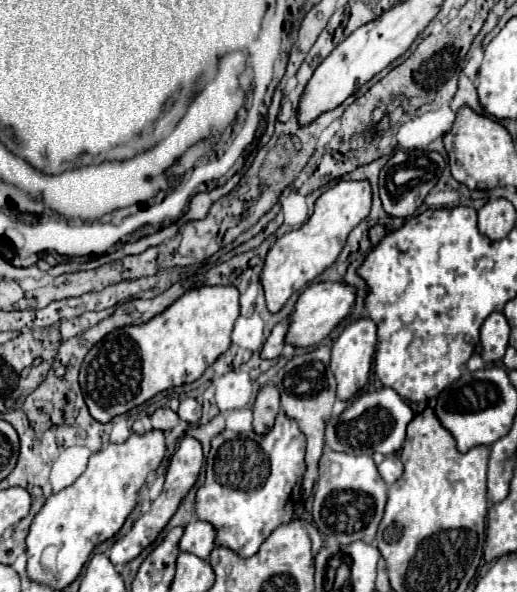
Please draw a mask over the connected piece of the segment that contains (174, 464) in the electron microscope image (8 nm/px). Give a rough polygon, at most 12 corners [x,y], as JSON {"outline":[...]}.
{"outline":[[185,436],[171,456],[165,488],[109,560],[127,564],[151,546],[195,486],[203,452]]}

